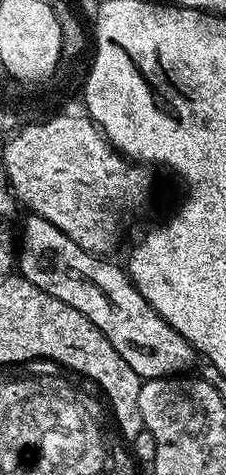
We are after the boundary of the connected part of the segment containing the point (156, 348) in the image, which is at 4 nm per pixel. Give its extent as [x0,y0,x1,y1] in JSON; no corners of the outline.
[19,214,195,381]

